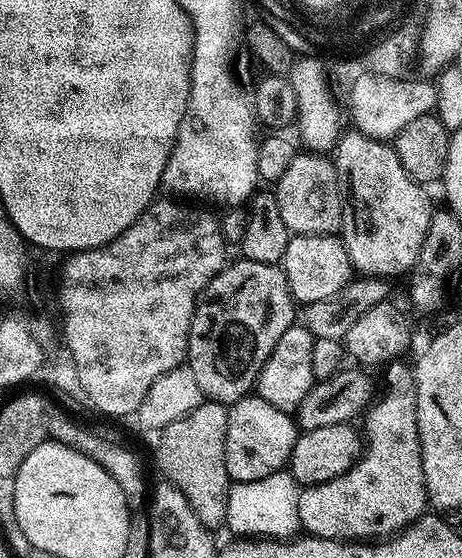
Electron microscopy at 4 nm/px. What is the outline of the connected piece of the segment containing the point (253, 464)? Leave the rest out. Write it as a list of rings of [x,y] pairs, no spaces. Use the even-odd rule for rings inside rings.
[[[259,396],[240,398],[228,406],[226,472],[232,482],[253,482],[287,467],[298,437],[295,417],[287,410],[266,404]]]

